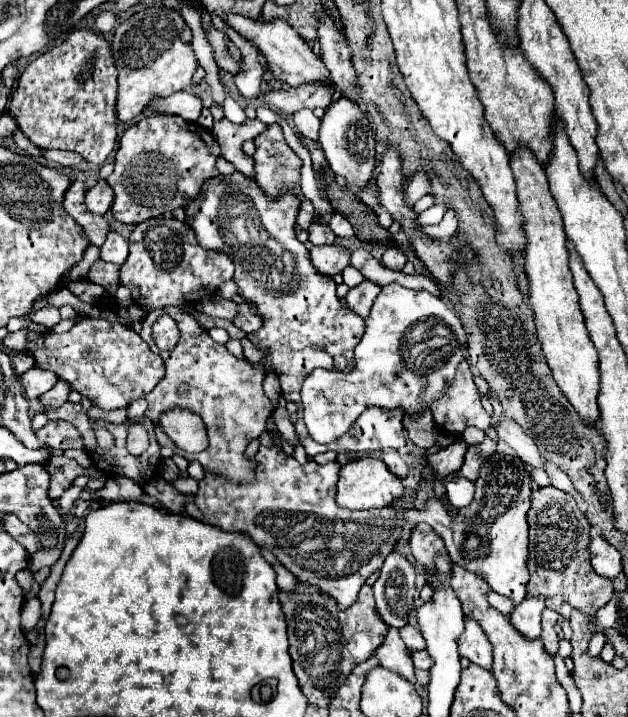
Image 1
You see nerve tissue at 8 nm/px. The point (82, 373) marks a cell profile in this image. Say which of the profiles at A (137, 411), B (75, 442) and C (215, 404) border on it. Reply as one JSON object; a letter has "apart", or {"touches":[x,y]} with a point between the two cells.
{"A":{"touches":[135,399]},"B":"apart","C":{"touches":[159,356]}}

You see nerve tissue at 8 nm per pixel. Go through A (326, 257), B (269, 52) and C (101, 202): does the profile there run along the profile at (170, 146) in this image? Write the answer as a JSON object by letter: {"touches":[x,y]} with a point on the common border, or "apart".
{"A":"apart","B":"apart","C":{"touches":[109,184]}}

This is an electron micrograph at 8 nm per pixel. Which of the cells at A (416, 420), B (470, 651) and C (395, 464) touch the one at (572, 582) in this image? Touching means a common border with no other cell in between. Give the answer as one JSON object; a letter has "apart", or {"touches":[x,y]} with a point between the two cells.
{"A":"apart","B":"apart","C":"apart"}

